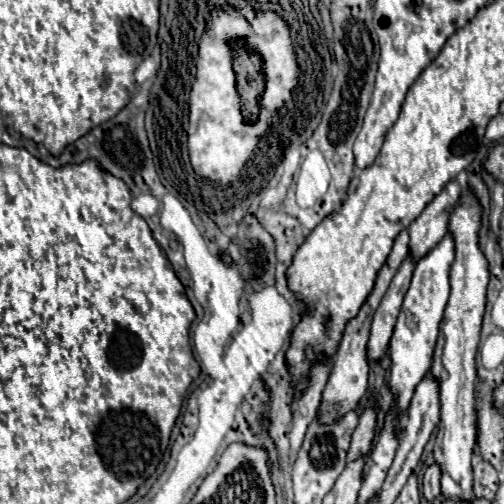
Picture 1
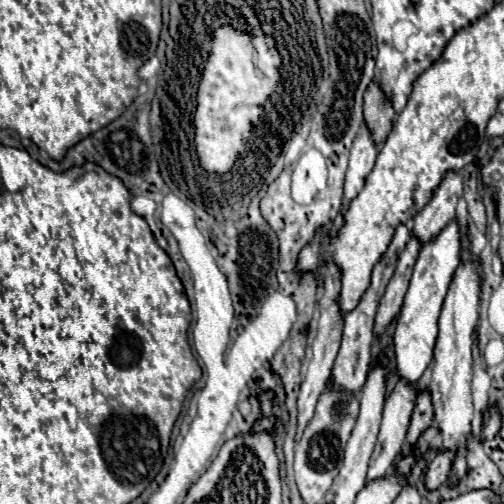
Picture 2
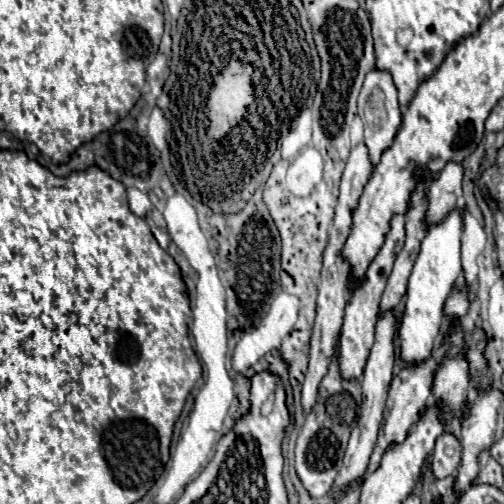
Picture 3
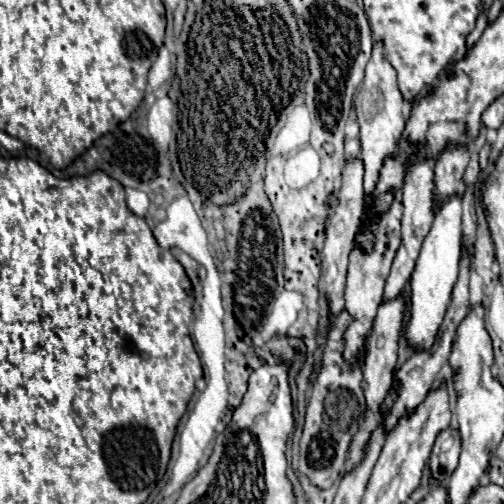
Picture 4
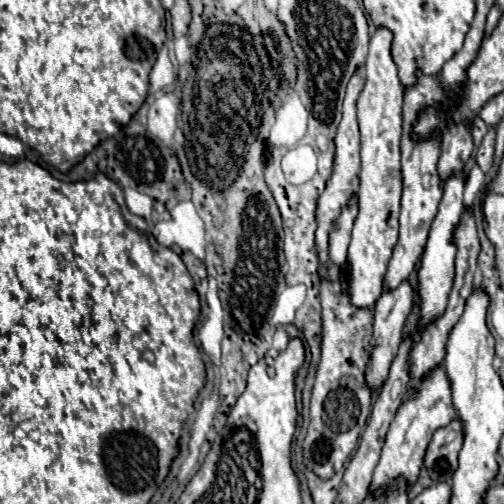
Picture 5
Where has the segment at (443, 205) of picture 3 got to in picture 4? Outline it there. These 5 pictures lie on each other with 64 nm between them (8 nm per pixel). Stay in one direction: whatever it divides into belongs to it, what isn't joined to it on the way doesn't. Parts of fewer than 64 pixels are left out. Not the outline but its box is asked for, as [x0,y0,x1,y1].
[434,148,468,208]

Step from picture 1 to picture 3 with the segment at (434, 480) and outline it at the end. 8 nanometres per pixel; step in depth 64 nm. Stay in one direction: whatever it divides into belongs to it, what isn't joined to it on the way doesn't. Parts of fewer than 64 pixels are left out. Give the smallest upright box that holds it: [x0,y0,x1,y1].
[430,432,460,480]

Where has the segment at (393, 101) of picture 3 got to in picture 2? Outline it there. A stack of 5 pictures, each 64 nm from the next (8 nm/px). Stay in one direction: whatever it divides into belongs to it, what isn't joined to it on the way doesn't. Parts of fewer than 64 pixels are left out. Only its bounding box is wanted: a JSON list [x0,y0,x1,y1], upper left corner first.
[364,80,394,144]

